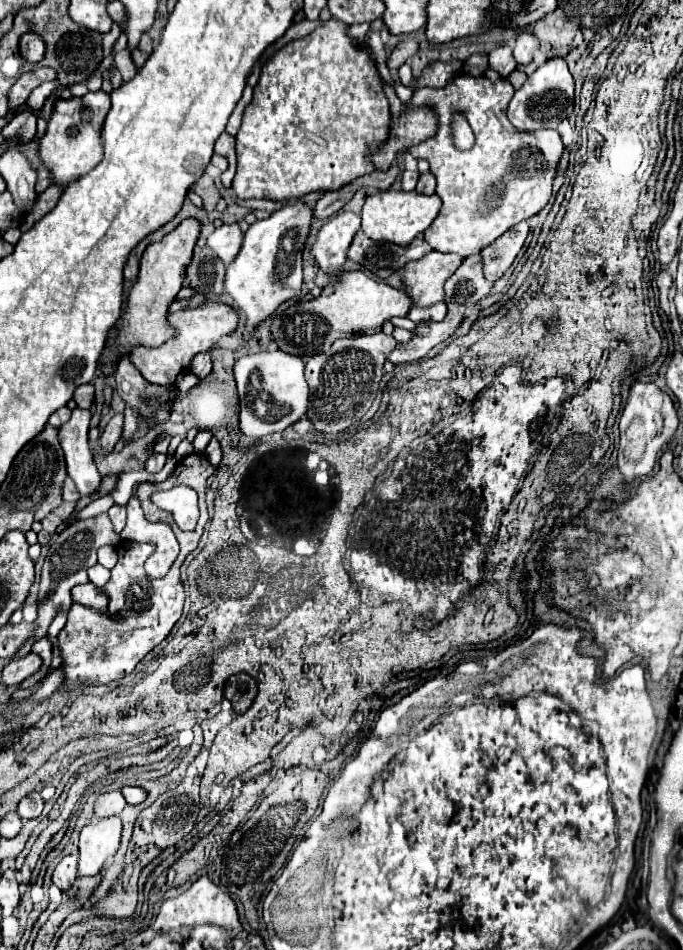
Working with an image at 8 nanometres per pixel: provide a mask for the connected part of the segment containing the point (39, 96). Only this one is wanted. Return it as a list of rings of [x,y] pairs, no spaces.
[[[57,80],[44,82],[31,92],[29,98],[26,101],[26,105],[35,112],[40,111],[46,99],[57,88],[57,85],[58,85]]]

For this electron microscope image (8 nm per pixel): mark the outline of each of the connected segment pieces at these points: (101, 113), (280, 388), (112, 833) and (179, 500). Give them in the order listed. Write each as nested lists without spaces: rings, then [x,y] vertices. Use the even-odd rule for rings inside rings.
[[[104,90],[88,92],[82,98],[58,100],[48,122],[48,132],[40,140],[42,164],[46,164],[54,176],[54,184],[68,186],[78,180],[82,174],[90,172],[102,160],[102,126],[104,118],[110,112],[110,94]]]
[[[282,350],[242,356],[234,364],[234,380],[240,398],[240,430],[244,436],[262,438],[272,432],[282,432],[306,414],[308,386],[304,380],[304,360]]]
[[[118,816],[94,820],[80,832],[80,862],[78,876],[96,876],[100,868],[116,854],[122,836]]]
[[[174,486],[168,492],[156,492],[152,502],[172,514],[180,530],[194,530],[198,522],[198,496],[190,486]]]

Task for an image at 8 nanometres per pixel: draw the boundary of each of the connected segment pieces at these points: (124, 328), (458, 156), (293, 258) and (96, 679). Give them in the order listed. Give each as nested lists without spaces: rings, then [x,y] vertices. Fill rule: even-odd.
[[[194,218],[184,220],[174,232],[166,234],[160,242],[152,242],[142,258],[140,258],[140,272],[136,278],[136,284],[130,288],[128,298],[126,298],[126,310],[120,316],[122,324],[116,324],[116,336],[112,342],[116,344],[114,354],[102,356],[100,366],[104,376],[112,376],[116,372],[116,364],[120,358],[128,356],[136,346],[162,346],[164,342],[172,340],[178,332],[166,322],[168,320],[168,306],[176,300],[176,294],[182,288],[186,266],[190,264],[192,258],[192,248],[196,246],[200,234],[200,222]]]
[[[458,74],[452,78],[452,82],[448,82],[444,88],[438,88],[438,90],[420,88],[414,92],[410,102],[416,106],[420,106],[420,104],[434,106],[434,112],[440,118],[438,134],[410,150],[410,154],[414,158],[428,160],[430,172],[438,180],[436,194],[444,202],[436,220],[424,232],[424,240],[432,246],[432,250],[452,252],[462,258],[480,254],[480,250],[484,246],[488,246],[490,242],[500,238],[510,226],[514,226],[526,218],[532,218],[548,204],[548,200],[552,196],[552,182],[556,176],[556,166],[564,152],[564,146],[562,146],[560,134],[556,130],[538,130],[534,134],[514,130],[514,126],[510,126],[510,120],[506,118],[506,108],[508,108],[508,102],[512,96],[514,96],[514,88],[506,78],[498,80],[498,82],[490,82],[486,76],[474,78],[470,74]],[[454,112],[462,114],[468,120],[470,128],[474,130],[476,144],[470,150],[458,150],[452,142],[452,122],[450,120],[454,118]]]
[[[302,200],[290,202],[274,210],[266,220],[256,220],[246,236],[236,260],[226,268],[226,292],[234,298],[240,312],[246,316],[246,328],[252,332],[266,320],[284,300],[300,294],[302,286],[302,252],[310,234],[314,208]]]
[[[122,540],[116,546],[118,564],[112,568],[108,584],[102,592],[110,598],[108,614],[120,614],[118,622],[110,620],[100,610],[74,604],[68,612],[68,622],[60,632],[60,652],[64,658],[66,680],[64,686],[76,684],[108,684],[128,676],[136,664],[156,648],[174,628],[182,616],[184,586],[182,580],[150,580],[146,578],[144,563],[155,547],[149,543],[130,543]]]

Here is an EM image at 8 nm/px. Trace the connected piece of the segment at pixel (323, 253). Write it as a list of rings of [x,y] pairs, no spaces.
[[[338,212],[318,232],[312,256],[320,270],[338,274],[346,262],[346,250],[360,230],[360,216],[354,212]]]

